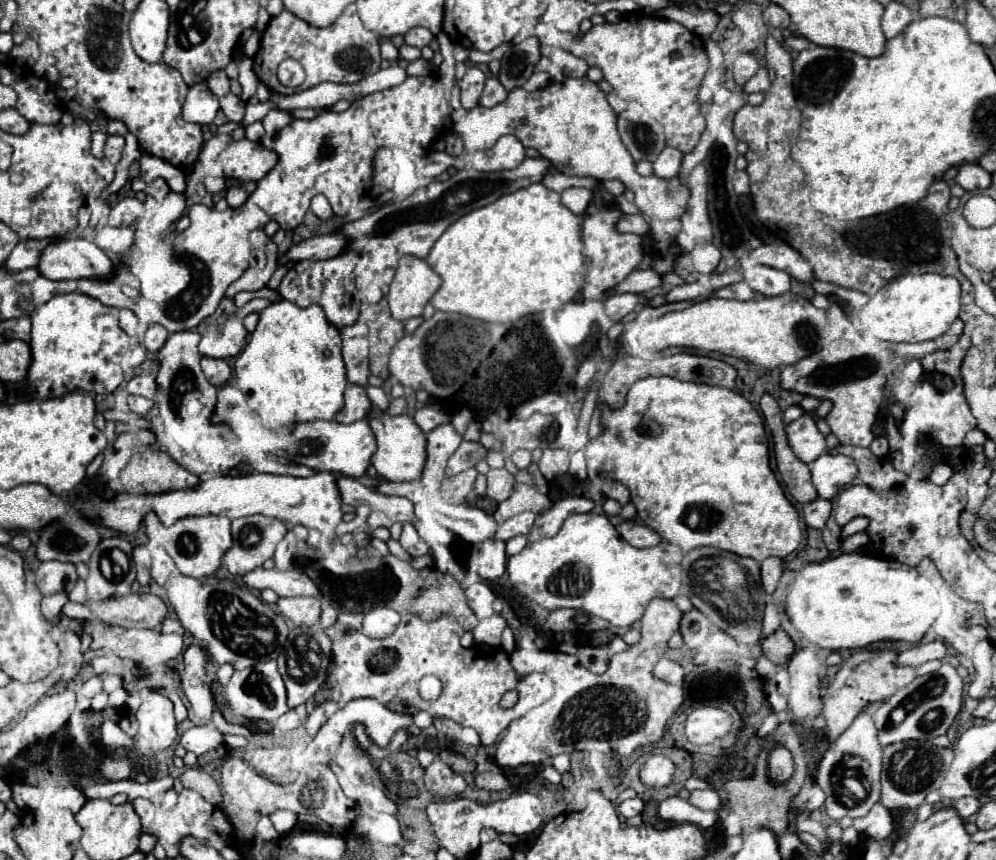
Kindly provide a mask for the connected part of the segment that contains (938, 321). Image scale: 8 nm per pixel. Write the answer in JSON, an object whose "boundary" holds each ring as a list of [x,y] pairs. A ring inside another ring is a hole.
{"boundary":[[[938,272],[900,274],[890,280],[860,312],[860,328],[888,342],[922,342],[944,334],[960,312],[960,280]]]}

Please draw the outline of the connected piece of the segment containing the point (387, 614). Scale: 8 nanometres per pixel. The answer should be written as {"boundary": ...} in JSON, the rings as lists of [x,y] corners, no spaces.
{"boundary":[[[376,606],[370,612],[366,612],[362,622],[362,632],[370,638],[384,638],[392,634],[392,630],[398,626],[400,614],[388,606]]]}

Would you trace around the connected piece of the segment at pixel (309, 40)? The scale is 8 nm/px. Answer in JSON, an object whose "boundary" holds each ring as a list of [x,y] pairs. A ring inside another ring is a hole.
{"boundary":[[[350,4],[342,12],[342,16],[328,28],[314,28],[304,20],[292,16],[288,10],[282,10],[280,14],[270,18],[266,30],[262,32],[260,50],[252,62],[254,72],[262,84],[266,84],[272,92],[292,96],[320,82],[358,82],[360,78],[380,70],[380,60],[382,58],[378,50],[378,36],[364,26],[364,22],[358,16],[356,4]],[[286,58],[296,58],[306,70],[306,80],[300,88],[288,88],[278,80],[278,64]]]}

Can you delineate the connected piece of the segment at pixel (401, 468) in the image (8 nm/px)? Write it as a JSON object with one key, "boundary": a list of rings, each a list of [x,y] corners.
{"boundary":[[[370,406],[366,420],[378,444],[376,452],[370,458],[376,472],[382,474],[386,480],[394,480],[394,482],[406,482],[418,478],[426,460],[426,450],[424,450],[426,438],[424,432],[414,424],[414,420],[410,416],[392,416],[390,412],[384,412],[376,406]]]}

